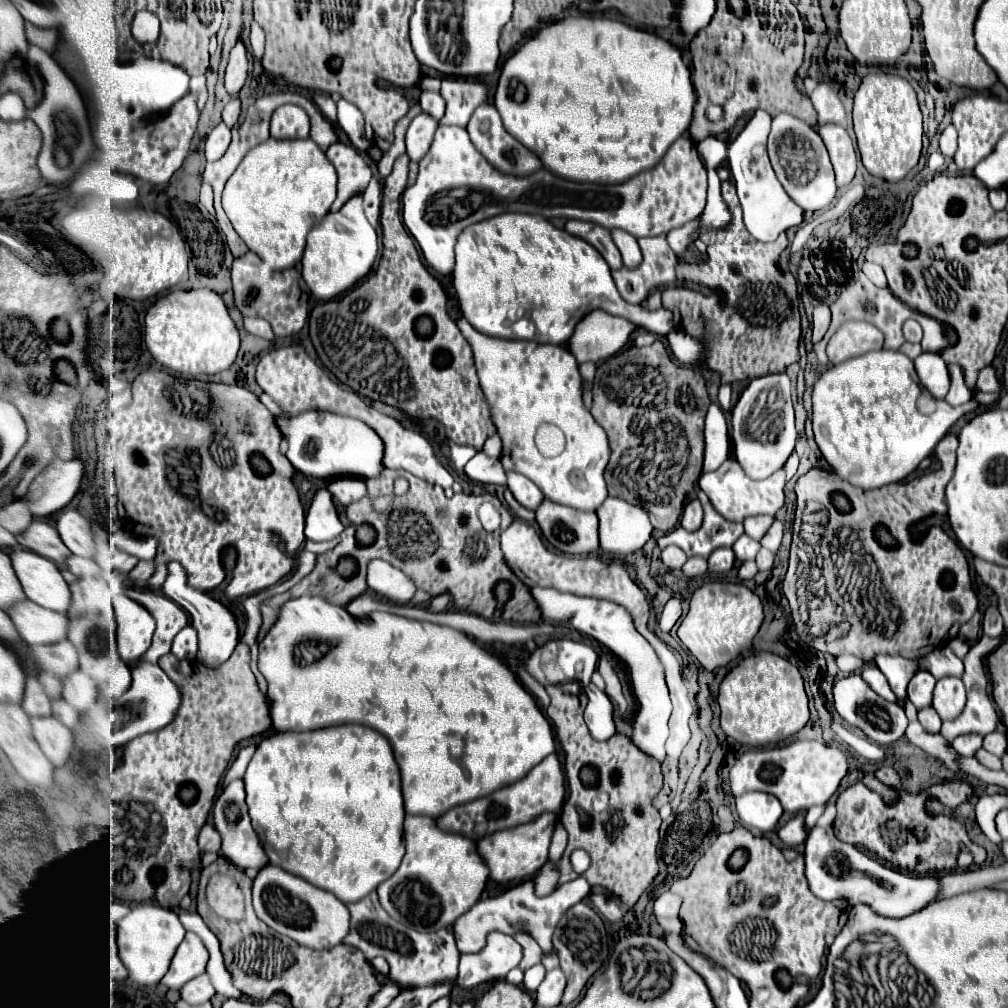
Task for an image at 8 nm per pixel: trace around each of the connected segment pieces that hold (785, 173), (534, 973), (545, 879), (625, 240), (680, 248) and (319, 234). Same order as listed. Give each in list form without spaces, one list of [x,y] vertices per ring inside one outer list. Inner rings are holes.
[[[786,113],[776,115],[772,119],[772,131],[768,137],[768,155],[778,181],[796,205],[800,205],[804,211],[818,211],[832,203],[836,195],[832,163],[820,135],[810,125]]]
[[[534,965],[524,971],[524,987],[532,993],[538,989],[542,979],[544,979],[544,965]]]
[[[548,861],[537,872],[533,881],[524,881],[516,887],[510,887],[504,893],[500,893],[496,899],[488,897],[484,901],[478,901],[468,913],[458,917],[454,923],[454,937],[456,937],[460,953],[480,953],[480,949],[484,949],[486,945],[487,935],[494,929],[504,933],[526,931],[536,939],[538,945],[542,945],[542,949],[552,949],[552,933],[560,917],[564,917],[564,913],[570,907],[584,901],[586,895],[590,895],[590,885],[584,877],[578,877],[576,881],[565,883],[554,890],[556,877],[558,877],[556,863]],[[534,883],[535,894],[539,897],[534,895]]]
[[[612,229],[610,235],[612,235],[612,241],[616,243],[618,251],[622,253],[624,267],[636,269],[636,265],[640,265],[640,261],[642,261],[642,253],[640,253],[640,247],[636,243],[636,237],[632,237],[630,233],[624,233],[620,229]]]
[[[700,215],[694,219],[694,221],[690,221],[688,225],[684,225],[684,227],[680,227],[680,229],[672,229],[670,233],[668,233],[668,243],[670,243],[670,247],[674,249],[674,253],[684,253],[684,249],[688,247],[688,243],[690,243],[690,233],[694,231],[694,229],[698,228],[700,222]]]
[[[362,193],[344,203],[338,213],[328,213],[310,233],[302,255],[302,277],[316,301],[332,301],[364,279],[378,255],[378,235],[368,223],[362,207]]]

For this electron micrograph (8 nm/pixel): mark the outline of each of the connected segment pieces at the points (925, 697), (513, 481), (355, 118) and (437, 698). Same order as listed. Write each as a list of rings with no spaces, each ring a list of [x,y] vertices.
[[[918,671],[910,685],[908,685],[908,699],[918,707],[924,709],[932,705],[932,689],[936,685],[936,679],[928,671]]]
[[[508,471],[506,475],[508,475],[508,489],[516,497],[516,501],[520,501],[520,505],[528,509],[536,509],[542,503],[544,499],[542,491],[528,477],[514,473],[514,471]]]
[[[344,99],[338,101],[338,125],[358,151],[368,149],[368,139],[364,137],[364,117],[356,105]]]
[[[298,597],[298,599],[286,601],[280,607],[276,623],[272,625],[272,629],[268,629],[264,639],[258,643],[258,669],[264,675],[264,679],[268,681],[266,697],[268,697],[268,703],[270,703],[272,727],[276,731],[314,731],[314,729],[324,729],[324,727],[330,727],[330,725],[354,723],[354,725],[372,727],[378,733],[382,733],[390,741],[396,763],[400,767],[404,809],[410,815],[428,815],[432,819],[438,819],[440,815],[444,815],[448,809],[452,809],[456,805],[462,805],[462,803],[468,803],[472,799],[484,797],[484,795],[488,795],[488,793],[492,793],[492,791],[496,791],[504,785],[510,785],[510,783],[526,777],[526,773],[530,773],[546,755],[554,753],[552,727],[546,721],[546,717],[540,713],[534,697],[520,685],[516,675],[504,663],[500,663],[492,653],[488,653],[476,641],[472,641],[468,635],[464,635],[456,629],[444,627],[444,625],[406,619],[406,617],[398,617],[398,615],[392,615],[392,613],[372,613],[364,619],[354,619],[352,615],[346,613],[346,609],[328,603],[324,597]]]

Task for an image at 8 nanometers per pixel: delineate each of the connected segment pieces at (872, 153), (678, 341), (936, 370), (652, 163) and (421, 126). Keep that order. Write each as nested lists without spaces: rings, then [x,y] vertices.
[[[866,75],[854,95],[854,131],[864,167],[890,183],[902,181],[922,151],[922,111],[912,85],[898,75]]]
[[[676,331],[668,335],[670,349],[674,351],[676,359],[684,365],[698,365],[702,361],[702,343],[684,331]]]
[[[922,353],[914,359],[916,373],[920,377],[920,383],[936,397],[944,399],[950,389],[950,373],[948,365],[942,359],[940,353]]]
[[[568,17],[566,21],[546,25],[542,33],[538,33],[534,39],[524,43],[504,63],[498,89],[494,95],[494,105],[504,121],[506,131],[512,133],[530,151],[534,151],[550,173],[556,173],[562,179],[570,179],[578,183],[624,183],[634,175],[638,175],[640,171],[648,171],[656,167],[658,161],[668,151],[668,147],[688,131],[692,123],[694,103],[696,103],[696,95],[690,79],[690,69],[684,65],[681,51],[677,47],[655,33],[634,28],[620,21],[612,21],[612,19],[590,19],[590,17]]]
[[[420,113],[410,123],[406,133],[406,153],[414,165],[424,157],[424,153],[428,153],[436,129],[438,129],[438,121],[428,113]]]

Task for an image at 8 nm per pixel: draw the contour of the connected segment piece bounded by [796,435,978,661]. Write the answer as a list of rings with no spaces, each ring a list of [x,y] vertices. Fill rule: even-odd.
[[[946,435],[944,441],[940,441],[934,449],[934,455],[938,455],[942,463],[938,471],[930,471],[908,483],[892,483],[880,489],[860,491],[858,487],[852,487],[850,483],[840,479],[836,473],[826,473],[822,469],[810,469],[796,481],[798,499],[806,499],[802,503],[820,503],[828,511],[828,529],[824,527],[822,533],[822,545],[828,549],[820,549],[820,569],[822,577],[828,579],[826,593],[832,597],[832,601],[838,601],[838,605],[848,609],[846,621],[850,623],[852,633],[846,633],[838,639],[838,645],[840,649],[844,649],[844,653],[852,653],[864,661],[872,661],[878,653],[918,659],[932,649],[946,647],[948,641],[958,635],[960,627],[978,611],[978,597],[972,589],[964,551],[942,527],[928,523],[930,517],[946,515],[944,489],[954,473],[956,449],[958,437]],[[834,491],[844,493],[850,499],[852,511],[836,511],[836,507],[832,505]]]

